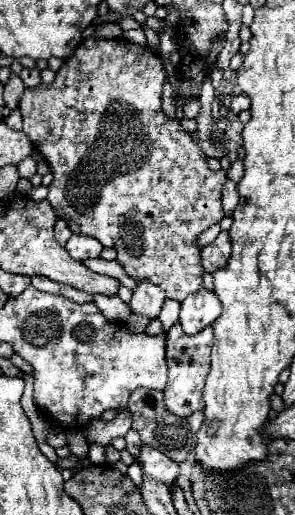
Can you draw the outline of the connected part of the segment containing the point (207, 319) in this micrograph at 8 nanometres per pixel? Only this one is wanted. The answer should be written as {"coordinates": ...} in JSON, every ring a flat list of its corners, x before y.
{"coordinates":[[206,289,186,297,180,307,180,325,186,335,194,335,212,325,220,317,222,306,218,297]]}

